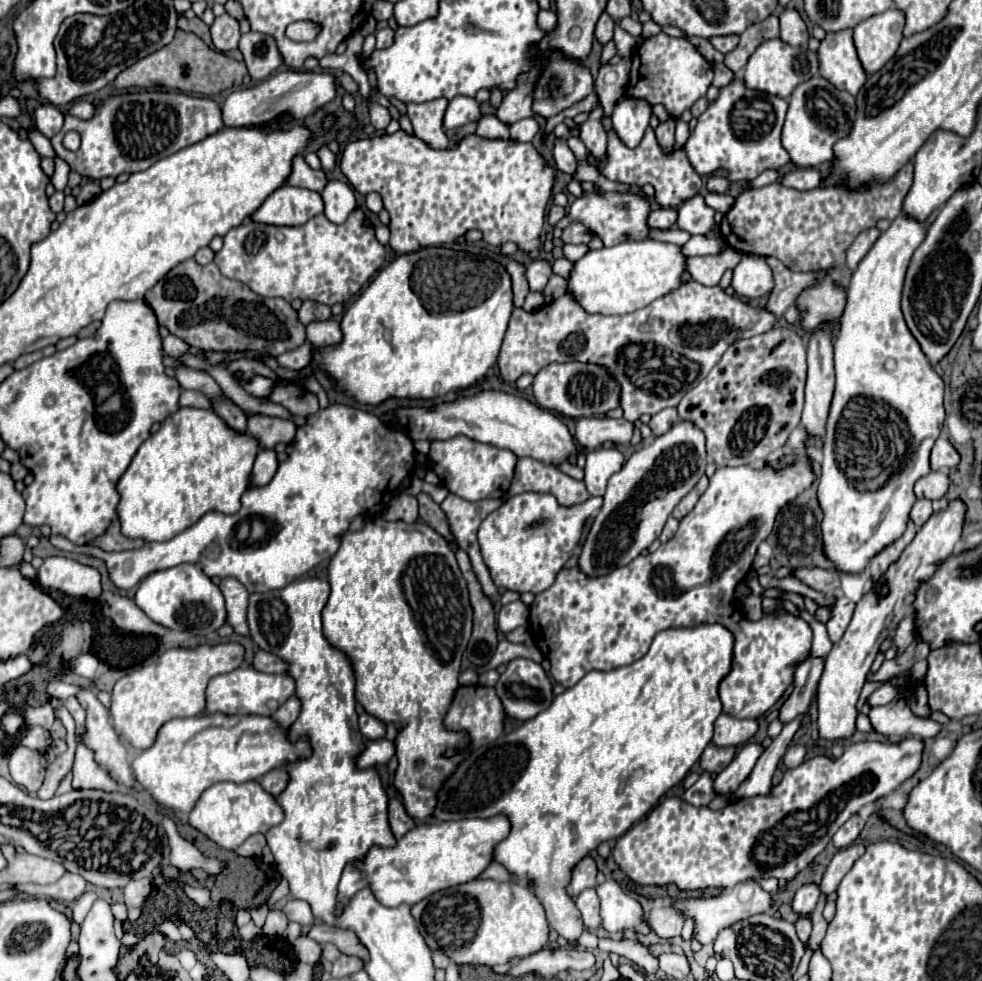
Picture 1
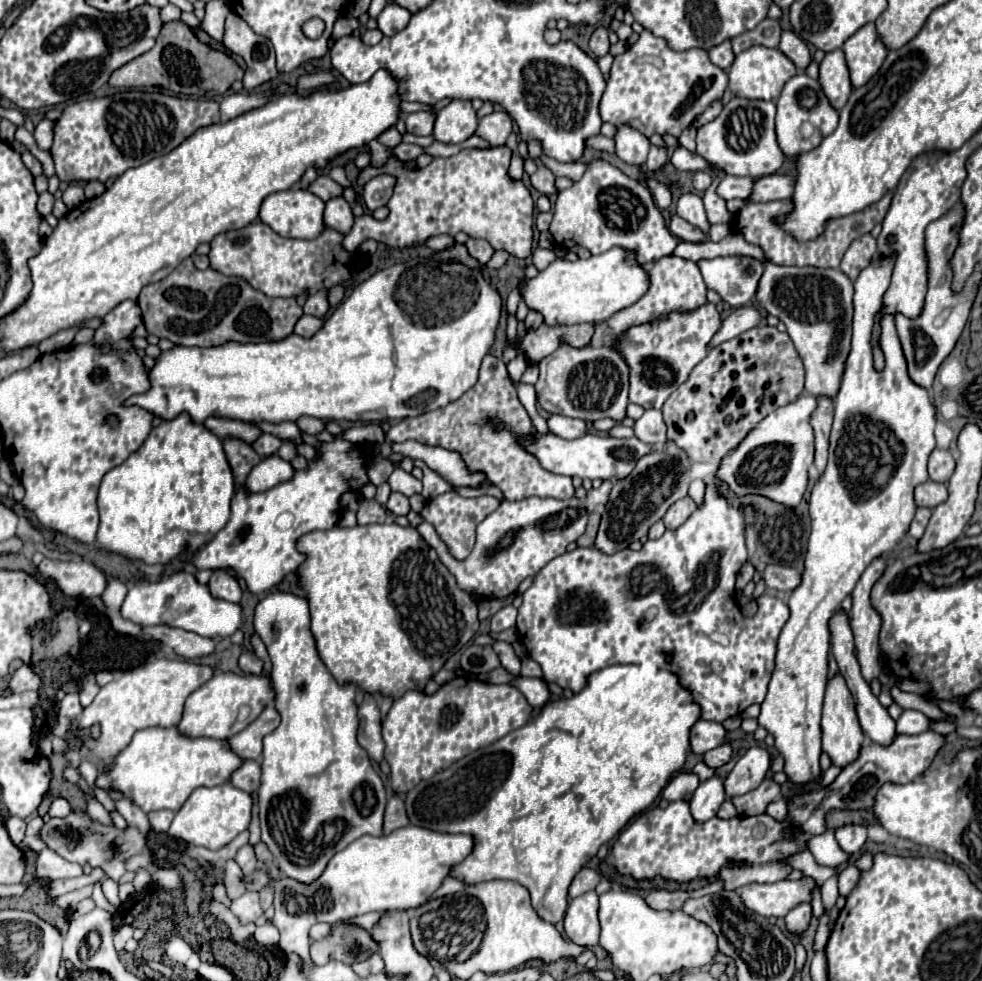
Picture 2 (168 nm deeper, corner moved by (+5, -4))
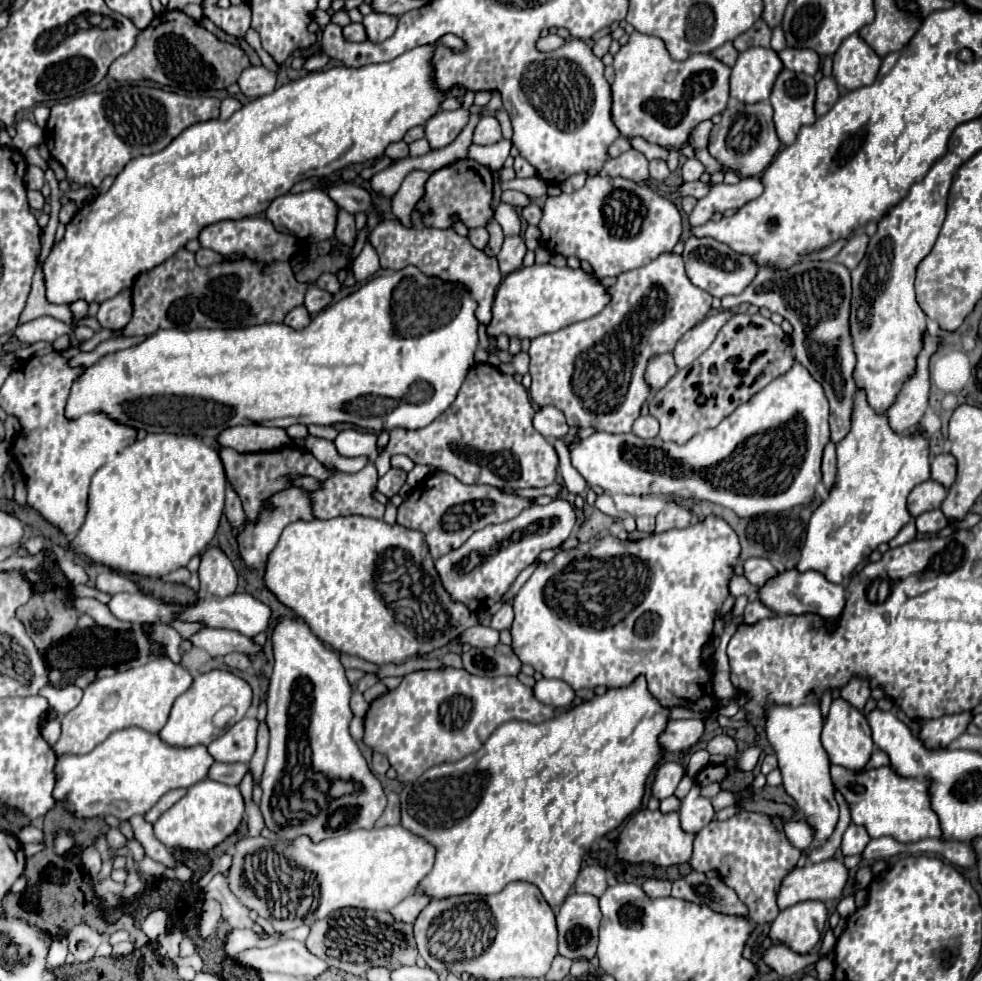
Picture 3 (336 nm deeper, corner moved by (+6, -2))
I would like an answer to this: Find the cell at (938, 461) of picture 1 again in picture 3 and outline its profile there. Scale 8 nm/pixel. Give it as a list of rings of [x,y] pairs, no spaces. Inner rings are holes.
[[[938,454],[932,458],[932,480],[940,482],[944,488],[952,486],[956,478],[956,458],[952,454]]]

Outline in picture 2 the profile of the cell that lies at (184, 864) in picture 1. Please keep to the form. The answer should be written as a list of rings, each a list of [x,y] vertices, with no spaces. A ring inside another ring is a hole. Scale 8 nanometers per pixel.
[[[157,810],[157,812],[149,814],[151,828],[157,830],[157,832],[167,832],[171,820],[173,820],[173,812],[171,810]]]

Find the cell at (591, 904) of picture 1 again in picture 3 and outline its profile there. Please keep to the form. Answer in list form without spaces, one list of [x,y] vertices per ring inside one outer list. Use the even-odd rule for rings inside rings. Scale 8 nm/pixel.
[[[570,894],[556,914],[560,956],[570,960],[590,960],[596,954],[600,920],[602,914],[596,896]]]

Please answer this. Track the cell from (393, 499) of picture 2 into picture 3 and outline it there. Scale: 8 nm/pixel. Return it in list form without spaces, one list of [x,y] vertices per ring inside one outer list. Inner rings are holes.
[[[390,468],[390,472],[378,480],[378,486],[376,486],[376,488],[378,488],[386,498],[392,498],[392,496],[396,496],[396,494],[400,492],[400,488],[406,484],[406,476],[408,476],[408,474],[406,474],[404,470],[400,470],[400,468]]]

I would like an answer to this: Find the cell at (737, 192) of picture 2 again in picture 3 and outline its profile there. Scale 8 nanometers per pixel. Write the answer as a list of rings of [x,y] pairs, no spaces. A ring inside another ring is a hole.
[[[696,180],[696,182],[688,182],[688,184],[682,184],[682,186],[678,188],[678,192],[680,192],[682,196],[694,196],[694,198],[704,198],[704,196],[706,196],[706,194],[710,192],[710,188],[712,188],[712,184]]]

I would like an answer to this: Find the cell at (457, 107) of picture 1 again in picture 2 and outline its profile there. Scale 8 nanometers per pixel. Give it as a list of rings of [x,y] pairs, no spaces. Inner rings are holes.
[[[453,100],[435,116],[433,138],[443,144],[459,144],[477,128],[477,114],[469,100]]]

